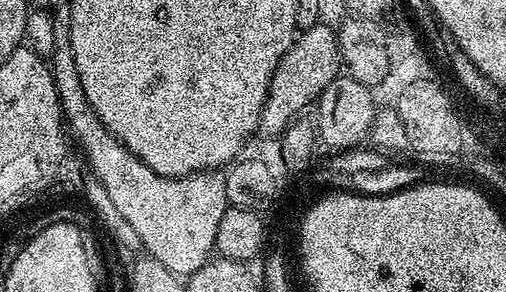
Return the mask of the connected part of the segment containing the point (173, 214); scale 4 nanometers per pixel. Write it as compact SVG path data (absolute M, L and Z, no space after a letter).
M57 37L50 65L64 121L73 130L79 153L88 161L91 177L106 188L110 200L114 200L114 208L118 208L126 224L138 232L138 240L147 257L158 260L170 268L170 272L181 276L198 272L215 251L218 224L229 208L225 175L201 172L187 174L185 178L167 178L154 172L154 168L131 154L102 124L102 120L98 120L94 108L90 108L86 92L82 92L82 80L78 80L78 68L74 68L74 56L67 37Z

